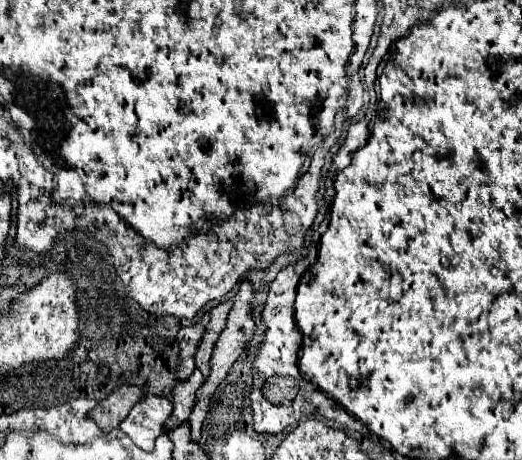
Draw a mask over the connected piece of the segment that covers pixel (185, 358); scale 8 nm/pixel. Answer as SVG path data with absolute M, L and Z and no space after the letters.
M208 312L202 316L200 322L192 326L184 326L178 332L178 342L180 342L180 366L178 366L178 378L190 378L194 372L194 354L200 346L200 338L204 336L208 324Z

